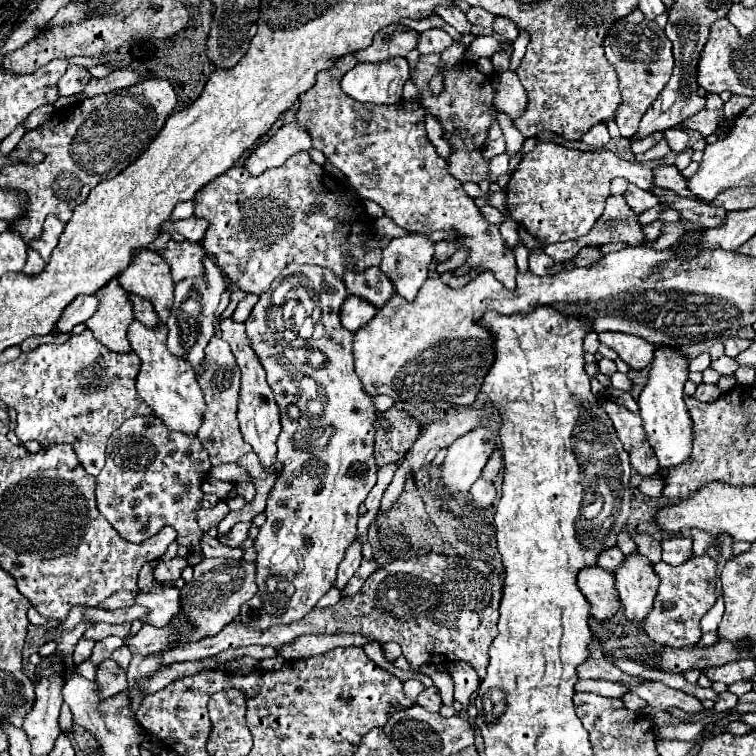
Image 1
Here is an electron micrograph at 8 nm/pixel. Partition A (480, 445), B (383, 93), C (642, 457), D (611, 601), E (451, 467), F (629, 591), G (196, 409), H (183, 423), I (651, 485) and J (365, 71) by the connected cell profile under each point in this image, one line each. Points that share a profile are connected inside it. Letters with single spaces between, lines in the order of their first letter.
A E
B J
C
D
F
G H
I

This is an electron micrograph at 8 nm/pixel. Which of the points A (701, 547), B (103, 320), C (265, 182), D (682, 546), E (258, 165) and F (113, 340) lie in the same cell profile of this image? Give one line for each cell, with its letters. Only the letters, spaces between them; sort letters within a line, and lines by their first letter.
A
B F
C
D
E

